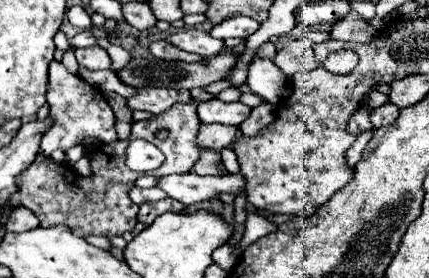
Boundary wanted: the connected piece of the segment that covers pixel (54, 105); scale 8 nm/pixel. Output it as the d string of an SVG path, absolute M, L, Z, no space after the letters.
M61 61L49 63L49 89L47 89L47 103L49 103L49 129L43 133L41 139L41 155L49 157L55 149L67 151L75 145L81 145L85 139L99 139L101 143L117 141L115 133L115 113L105 101L103 93L83 81L79 75L73 75L65 69Z

